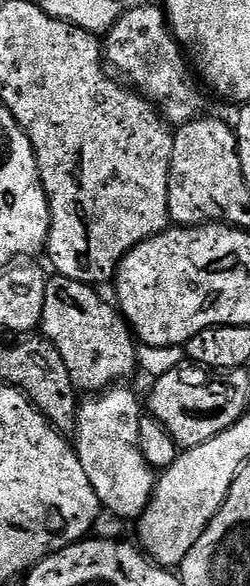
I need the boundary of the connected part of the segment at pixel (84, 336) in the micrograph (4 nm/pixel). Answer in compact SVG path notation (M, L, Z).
M49 276L40 320L43 336L51 341L58 355L62 355L62 363L66 363L74 387L84 395L95 395L117 383L127 382L124 380L138 369L138 345L132 330L123 316L96 293L99 292L93 286L83 285L81 281Z

